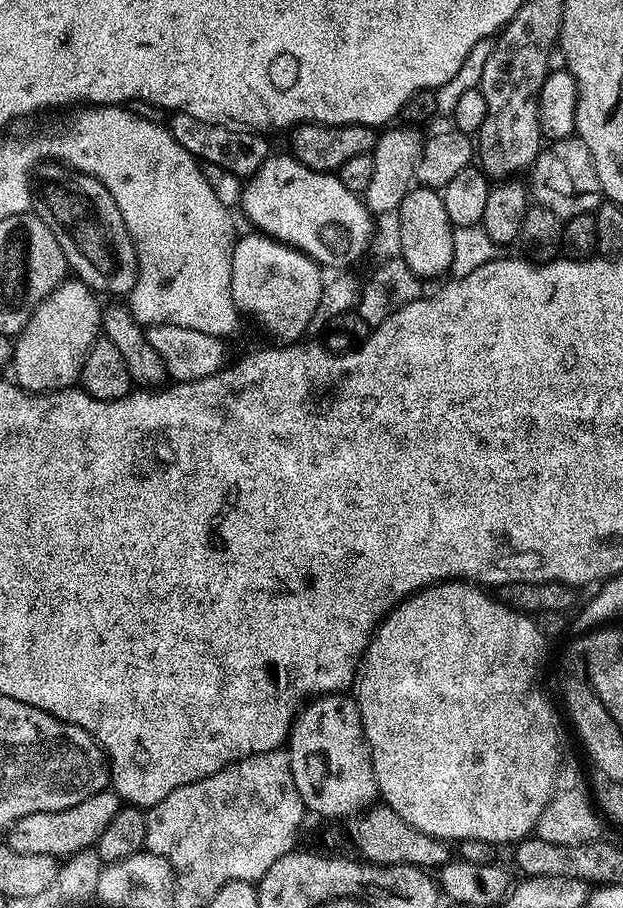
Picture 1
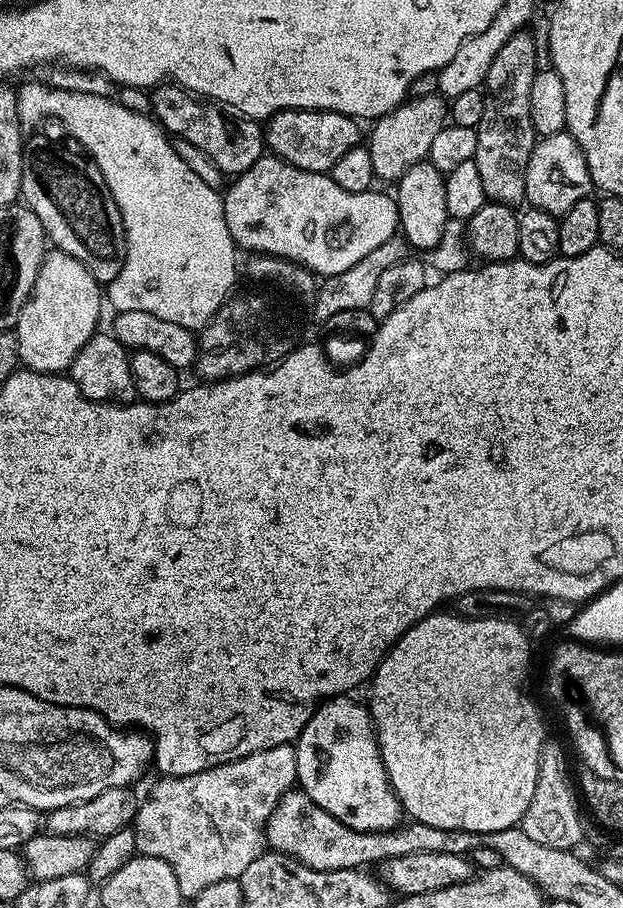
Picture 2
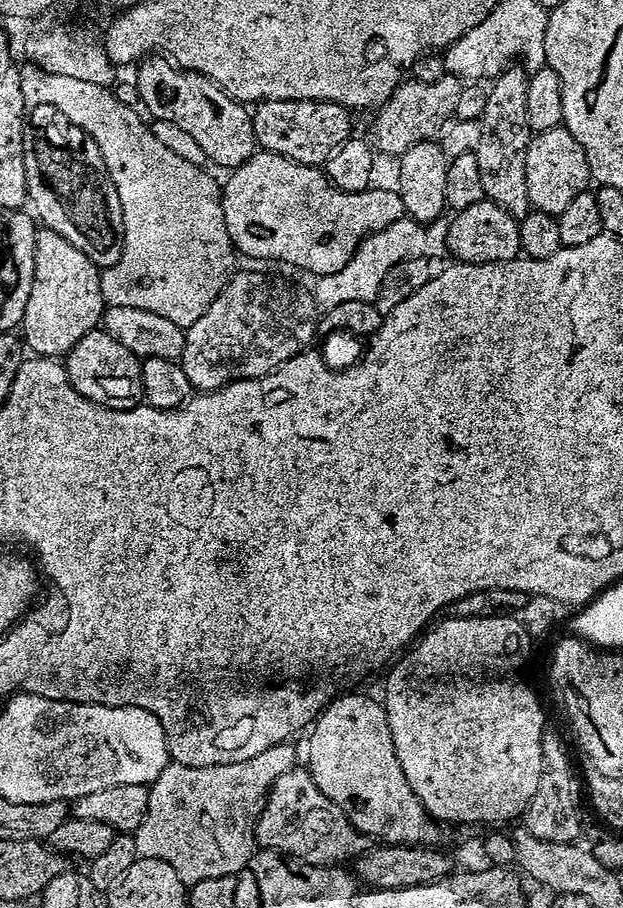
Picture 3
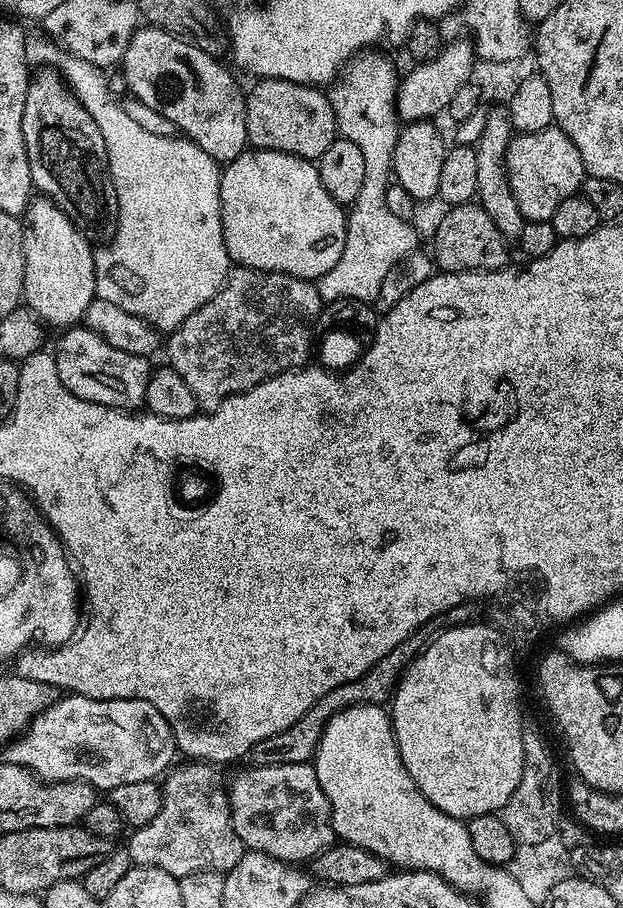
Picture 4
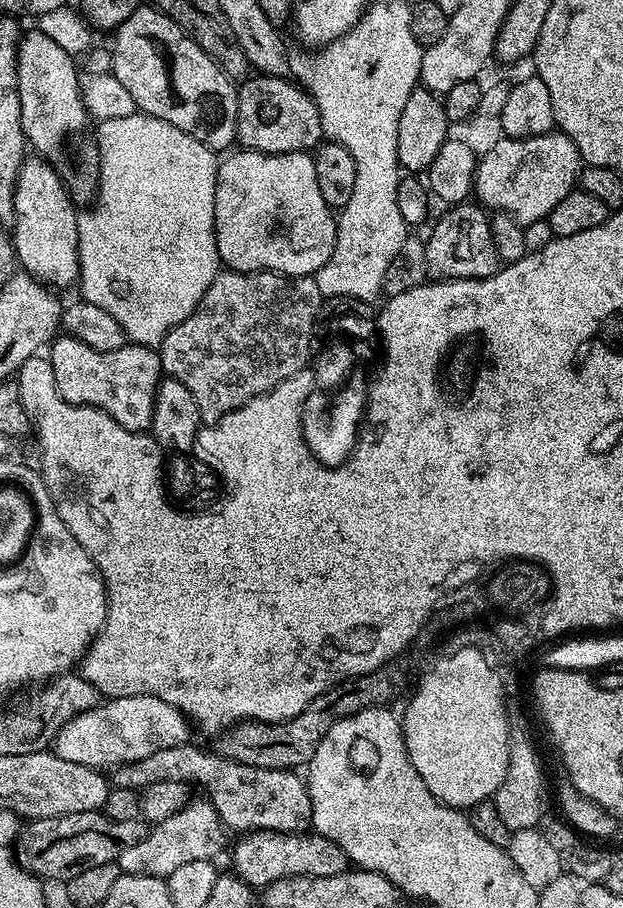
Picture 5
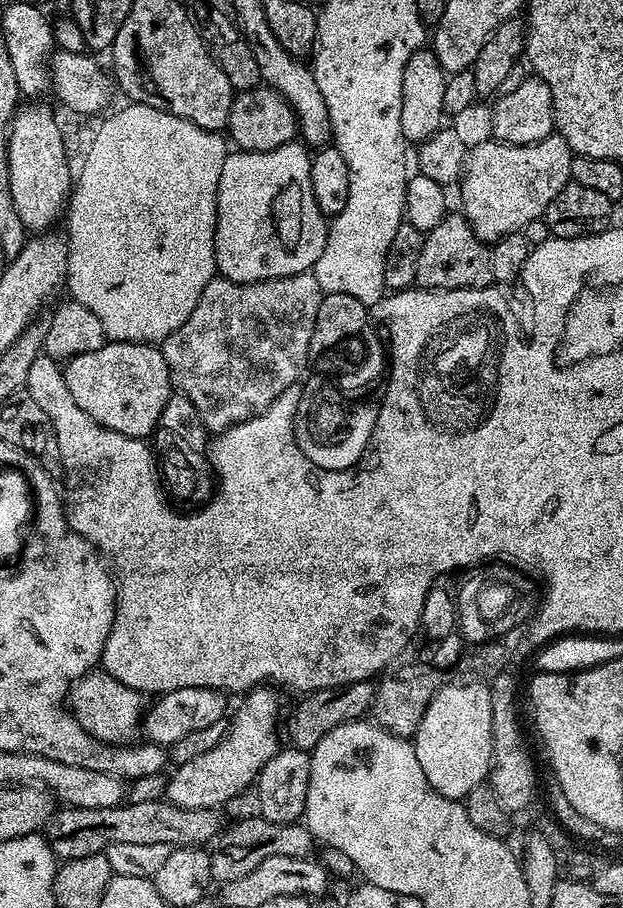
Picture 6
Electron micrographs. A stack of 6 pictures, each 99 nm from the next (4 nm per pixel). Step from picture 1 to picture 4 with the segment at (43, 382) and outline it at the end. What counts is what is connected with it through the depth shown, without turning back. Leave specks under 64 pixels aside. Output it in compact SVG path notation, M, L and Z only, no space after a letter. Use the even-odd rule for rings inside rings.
M33 199L27 212L22 217L24 225L24 294L23 303L27 311L37 320L43 322L49 329L67 330L79 325L84 319L86 310L96 294L96 258L90 241L81 235L72 223L49 200Z

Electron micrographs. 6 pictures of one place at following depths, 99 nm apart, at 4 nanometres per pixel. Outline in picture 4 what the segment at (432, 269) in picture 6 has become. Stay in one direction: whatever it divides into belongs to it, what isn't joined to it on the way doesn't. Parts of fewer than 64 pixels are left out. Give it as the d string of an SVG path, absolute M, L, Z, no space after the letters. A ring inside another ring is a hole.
M479 203L453 204L436 224L430 255L440 272L499 272L509 267L509 241L494 226L494 218Z

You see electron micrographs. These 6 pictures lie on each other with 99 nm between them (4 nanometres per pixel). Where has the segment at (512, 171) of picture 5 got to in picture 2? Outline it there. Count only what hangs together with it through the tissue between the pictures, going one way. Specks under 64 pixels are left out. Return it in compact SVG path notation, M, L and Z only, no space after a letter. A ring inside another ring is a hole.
M567 130L537 139L526 166L526 200L533 208L541 208L557 218L566 214L579 200L589 199L594 185L586 166L584 151Z

